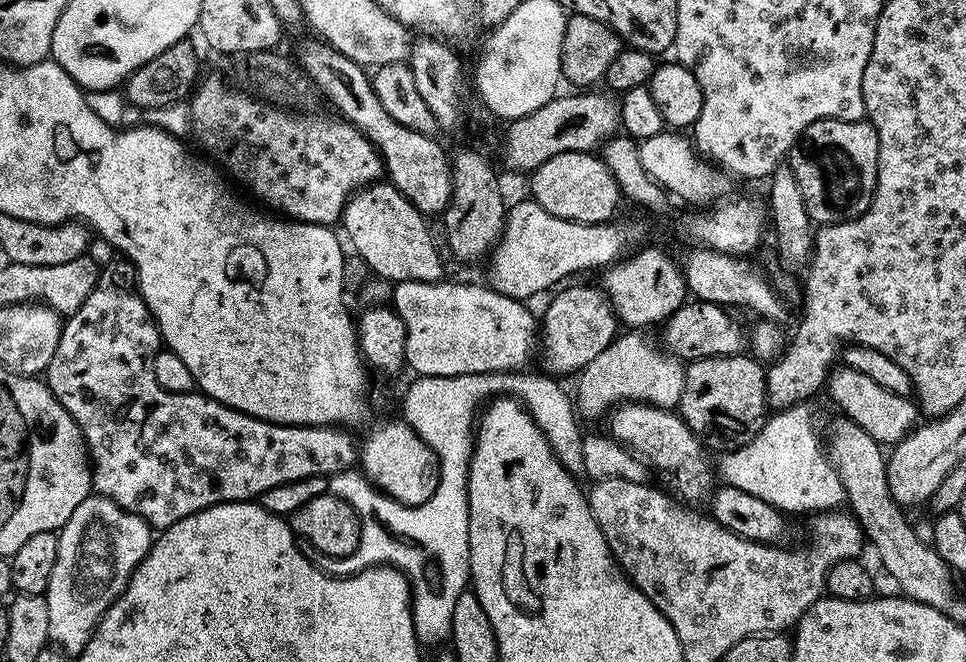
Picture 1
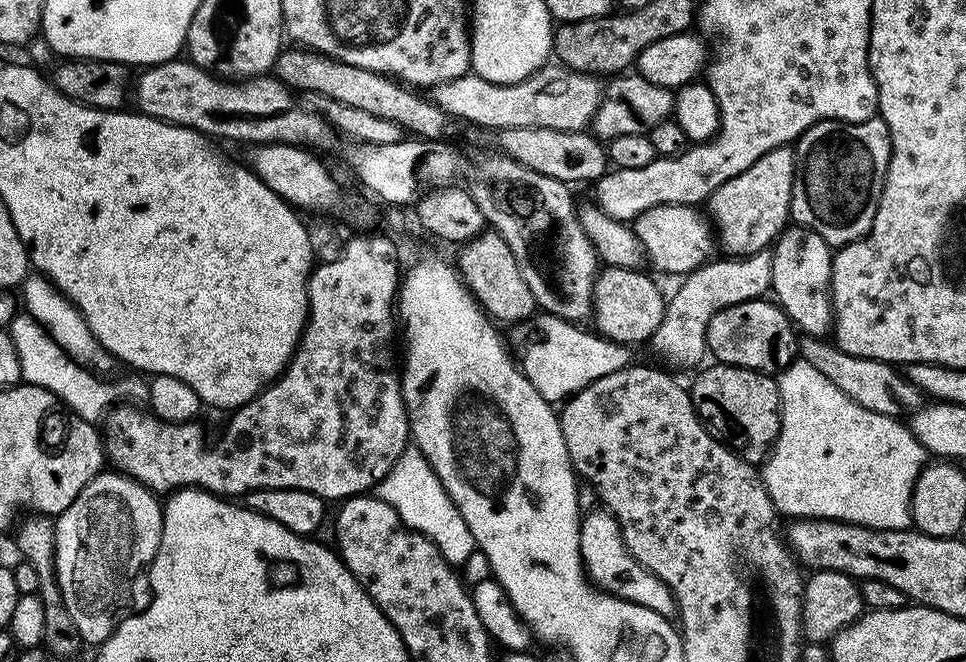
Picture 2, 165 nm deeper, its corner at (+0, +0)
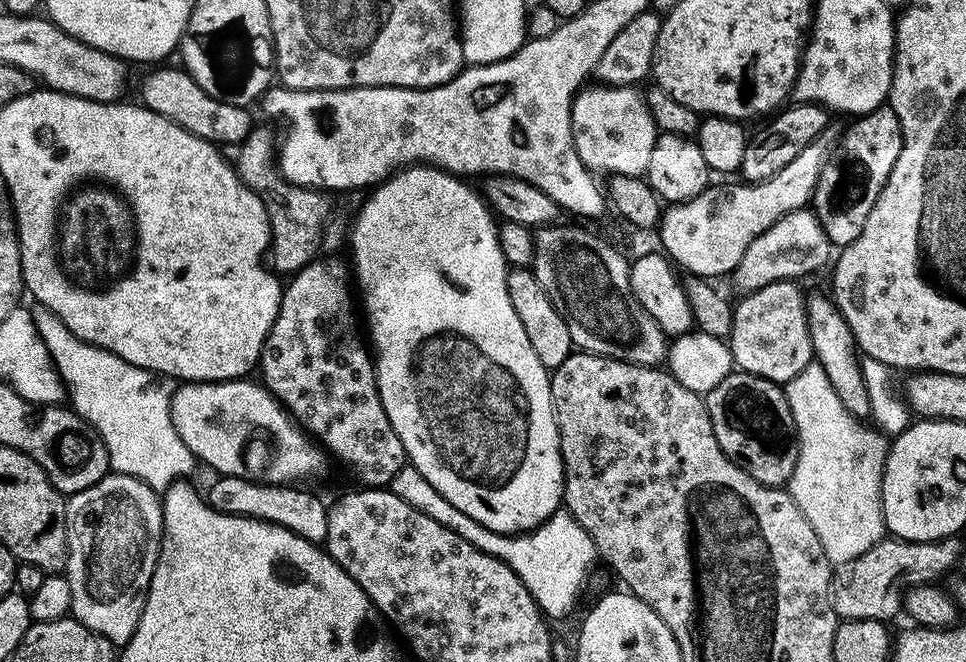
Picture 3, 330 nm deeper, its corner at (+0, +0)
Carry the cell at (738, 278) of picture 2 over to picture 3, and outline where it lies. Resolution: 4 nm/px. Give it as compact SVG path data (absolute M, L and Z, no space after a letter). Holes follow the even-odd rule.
M801 210L783 216L770 230L758 234L750 246L746 246L746 254L742 262L738 262L734 279L737 293L747 294L762 286L770 286L770 282L783 280L799 281L800 276L808 276L816 272L833 255L834 245L828 239L826 230L820 225L815 211ZM832 252L832 253L831 253Z

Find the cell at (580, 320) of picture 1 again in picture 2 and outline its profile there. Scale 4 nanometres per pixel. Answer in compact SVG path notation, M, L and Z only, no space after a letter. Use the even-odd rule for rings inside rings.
M605 267L596 277L594 294L592 295L592 316L596 320L595 331L616 344L637 346L643 342L651 341L652 336L658 330L658 326L664 317L666 303L665 293L660 293L660 288L647 276L646 271L634 268Z

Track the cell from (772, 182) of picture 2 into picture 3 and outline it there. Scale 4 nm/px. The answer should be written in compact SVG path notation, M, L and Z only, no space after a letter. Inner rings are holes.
M789 103L783 110L777 111L774 118L765 123L769 124L757 136L753 135L749 139L739 175L745 181L755 182L768 180L774 174L778 174L778 170L782 170L782 166L794 162L794 158L798 158L798 154L802 154L802 150L806 150L806 146L810 146L825 135L824 131L828 128L828 116L830 117L829 109L824 108L821 104Z

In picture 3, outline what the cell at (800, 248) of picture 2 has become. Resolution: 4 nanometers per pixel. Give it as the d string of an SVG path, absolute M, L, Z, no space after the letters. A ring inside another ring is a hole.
M816 292L807 297L808 325L810 326L810 338L812 339L812 355L815 363L826 370L826 378L830 378L830 386L834 386L834 394L842 401L842 406L856 420L867 421L872 414L870 406L870 394L866 390L864 375L860 369L862 363L861 353L856 347L856 341L852 339L850 326L844 321L844 315L836 310L831 295Z

